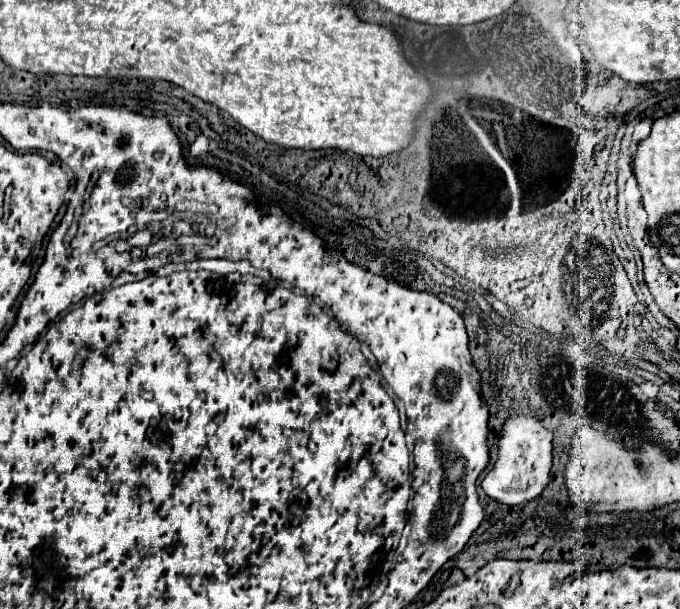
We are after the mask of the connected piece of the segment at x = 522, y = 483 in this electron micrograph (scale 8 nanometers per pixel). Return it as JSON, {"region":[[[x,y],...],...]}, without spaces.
{"region":[[[515,416],[503,426],[499,440],[499,460],[481,482],[489,498],[515,506],[537,498],[549,482],[551,472],[551,432],[547,432],[535,416]]]}

